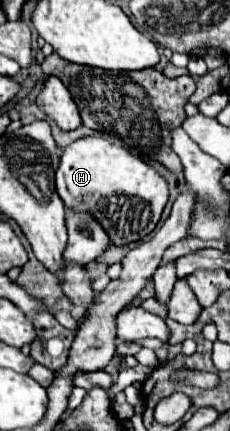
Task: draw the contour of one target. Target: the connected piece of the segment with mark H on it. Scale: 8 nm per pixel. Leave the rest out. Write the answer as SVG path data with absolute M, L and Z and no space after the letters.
M84 137L62 151L56 189L66 207L86 209L102 223L114 245L128 245L154 231L168 203L168 183L132 151L104 137Z

